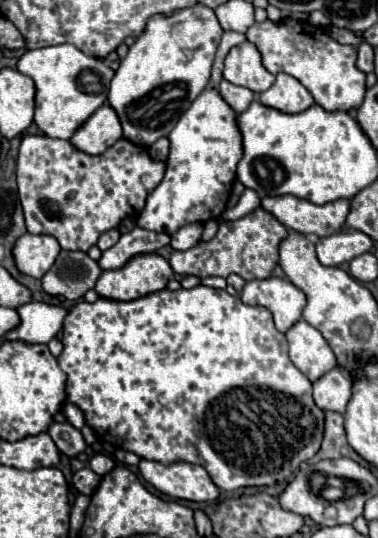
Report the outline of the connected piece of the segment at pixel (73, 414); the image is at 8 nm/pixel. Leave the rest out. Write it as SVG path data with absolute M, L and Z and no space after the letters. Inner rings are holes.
M64 403L62 411L64 411L66 419L68 419L74 427L78 427L78 429L82 429L82 427L84 427L86 419L82 419L82 411L78 411L78 407L74 407L74 403Z

